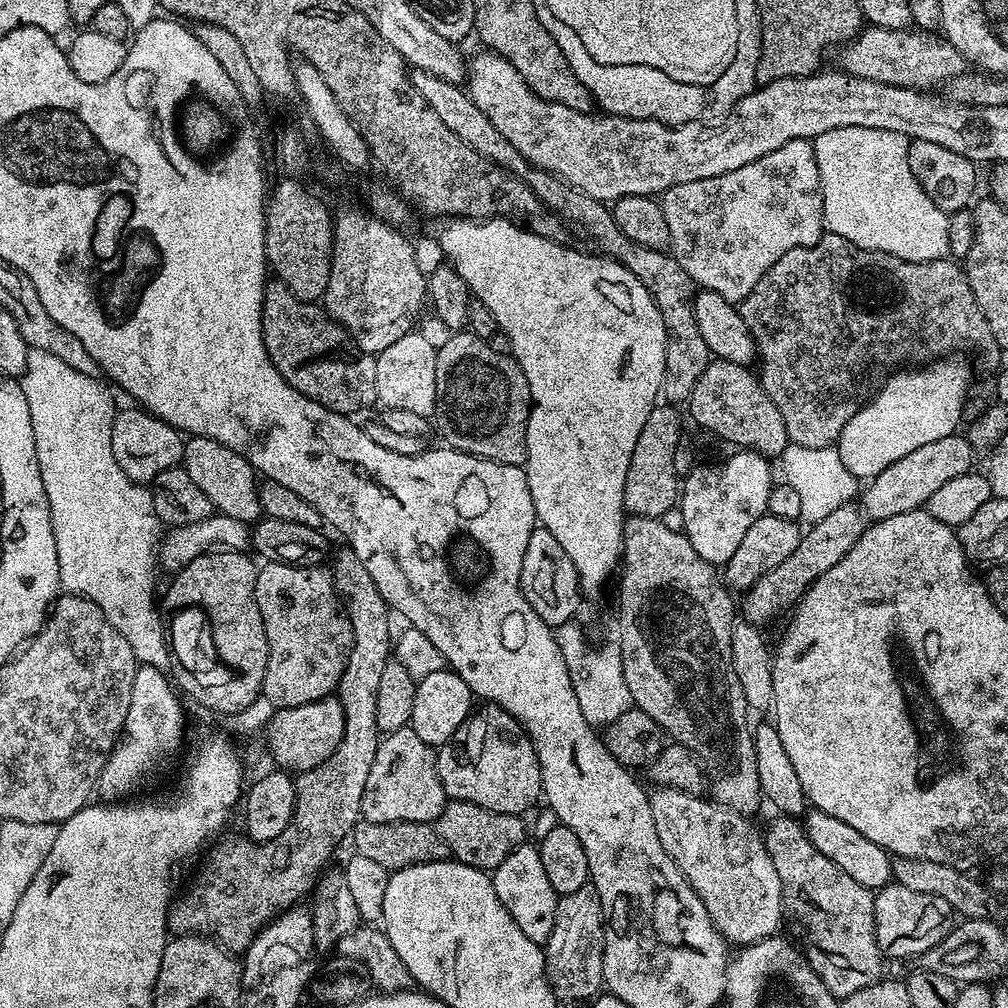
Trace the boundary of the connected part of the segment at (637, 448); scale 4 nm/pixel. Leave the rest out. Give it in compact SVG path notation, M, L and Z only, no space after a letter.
M668 402L657 403L650 410L646 422L642 426L642 434L638 434L638 442L634 445L634 454L630 454L630 466L626 470L626 486L624 487L624 506L634 516L667 517L667 512L678 504L678 477L674 470L674 450L682 443L680 436L679 407Z

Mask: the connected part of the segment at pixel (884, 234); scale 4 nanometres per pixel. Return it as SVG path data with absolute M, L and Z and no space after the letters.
M842 126L815 137L812 149L818 162L820 189L824 195L824 226L827 231L854 242L859 248L889 252L910 262L942 260L949 255L947 226L950 216L930 202L926 190L922 190L914 174L910 174L909 143L909 137L894 130L870 126Z

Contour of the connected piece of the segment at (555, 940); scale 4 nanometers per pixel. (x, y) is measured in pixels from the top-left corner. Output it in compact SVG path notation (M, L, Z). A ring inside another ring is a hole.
M589 882L574 894L559 897L554 914L554 930L544 949L544 971L561 1001L591 1001L604 984L604 915L596 887Z

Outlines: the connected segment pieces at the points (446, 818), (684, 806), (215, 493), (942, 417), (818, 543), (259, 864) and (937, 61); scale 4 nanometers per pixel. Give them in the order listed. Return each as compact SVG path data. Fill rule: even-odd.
M449 799L434 827L442 842L446 842L451 859L466 866L494 870L519 844L525 843L522 821L520 816L514 814L486 810L486 806L478 806L474 802Z
M657 787L655 791L656 793L651 793L650 799L658 842L662 842L666 854L670 854L694 894L698 894L702 906L706 906L706 914L710 914L712 925L720 935L732 946L756 944L767 936L777 935L781 931L780 919L783 921L786 916L782 882L778 878L778 870L774 870L774 862L770 862L770 854L764 848L761 835L752 829L752 824L748 821L751 819L733 808L725 808L723 804L717 804L715 800L694 792L661 787Z
M193 436L184 441L184 459L182 467L194 478L194 483L206 494L212 507L221 516L238 518L245 522L255 522L261 519L260 490L256 469L242 458L230 446L222 446L222 442L214 442L214 438Z
M941 358L932 361L927 366L912 366L907 370L897 370L880 385L878 391L873 395L867 404L863 404L854 414L854 418L850 418L850 422L846 422L846 426L842 430L838 441L838 449L841 456L841 464L846 466L850 474L857 478L871 478L877 476L882 470L886 470L886 466L890 466L890 462L898 462L898 458L906 458L906 454L910 454L910 450L918 450L918 446L926 446L926 442L938 442L938 438L946 438L953 435L957 431L956 428L960 424L960 419L964 416L964 399L968 396L968 368L964 364L959 364L953 358Z
M852 502L838 507L826 518L813 523L801 535L794 554L790 554L790 558L784 559L774 570L762 574L762 578L758 578L758 582L754 582L743 593L743 619L749 624L765 626L764 624L770 623L779 612L788 607L791 609L817 578L826 574L826 570L830 570L834 562L841 560L852 549L854 542L858 542L858 538L864 533L865 527L866 517L863 511Z
M300 824L296 828L286 826L288 836L279 836L266 842L257 844L248 839L247 835L228 836L225 840L217 839L207 849L208 857L196 876L196 881L188 888L184 897L177 899L168 909L168 930L173 937L202 936L215 940L221 948L232 954L243 954L254 942L256 933L275 920L281 912L293 907L297 902L309 895L313 887L313 877L306 874L304 864L304 832L300 832Z
M868 26L843 45L843 71L870 82L882 82L890 86L932 90L935 84L943 85L950 78L965 71L966 61L951 44L939 35L919 30L890 30Z

